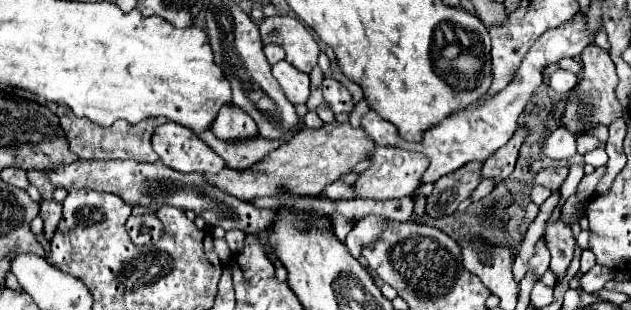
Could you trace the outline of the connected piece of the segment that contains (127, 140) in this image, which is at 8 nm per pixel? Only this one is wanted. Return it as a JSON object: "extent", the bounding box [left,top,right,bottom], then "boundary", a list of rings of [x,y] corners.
{"extent":[57,105,165,163],"boundary":[[[65,105],[57,107],[57,117],[61,123],[61,129],[67,135],[69,151],[75,153],[81,159],[135,159],[143,163],[155,163],[159,161],[157,153],[151,149],[151,135],[157,125],[165,123],[165,117],[145,119],[137,125],[129,125],[127,121],[115,121],[111,127],[101,127],[87,117],[75,117],[73,111]]]}

